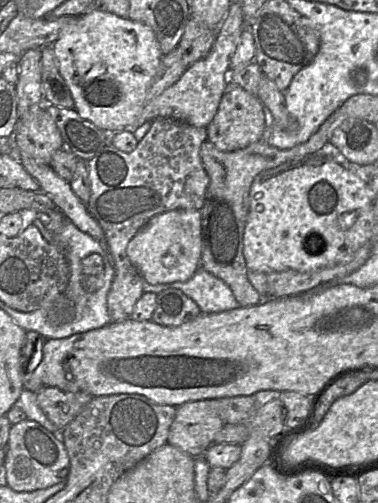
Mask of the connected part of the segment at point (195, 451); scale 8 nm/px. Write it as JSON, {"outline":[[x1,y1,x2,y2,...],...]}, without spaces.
{"outline":[[216,400,186,402,176,407,167,444,193,458,202,456,224,426,216,410]]}

